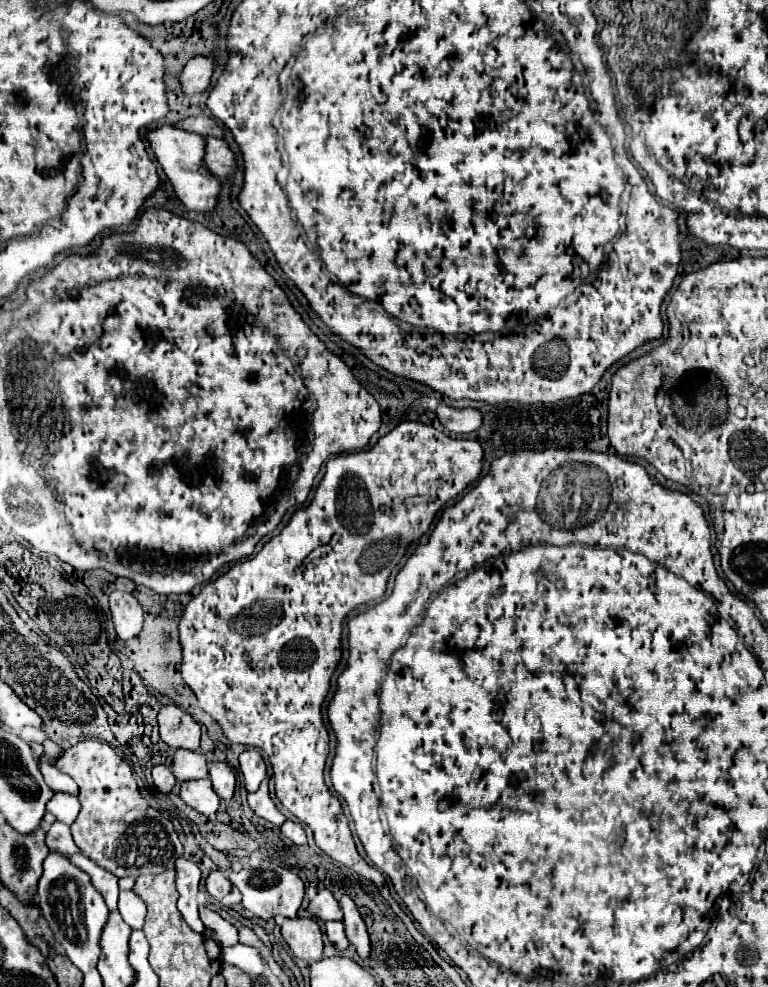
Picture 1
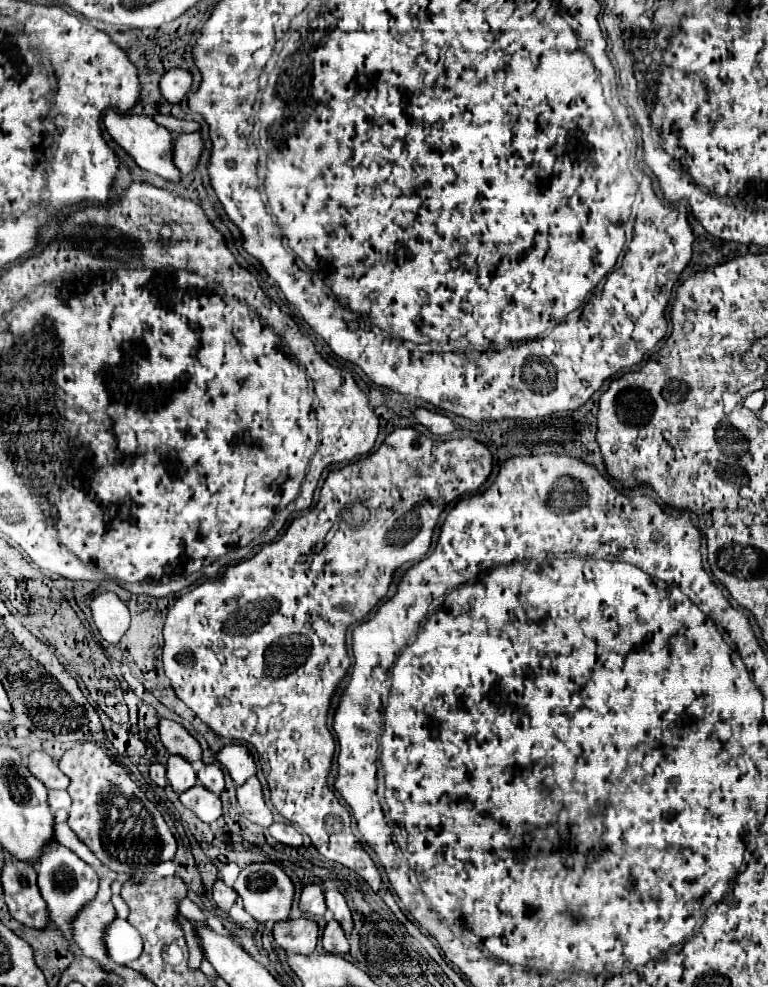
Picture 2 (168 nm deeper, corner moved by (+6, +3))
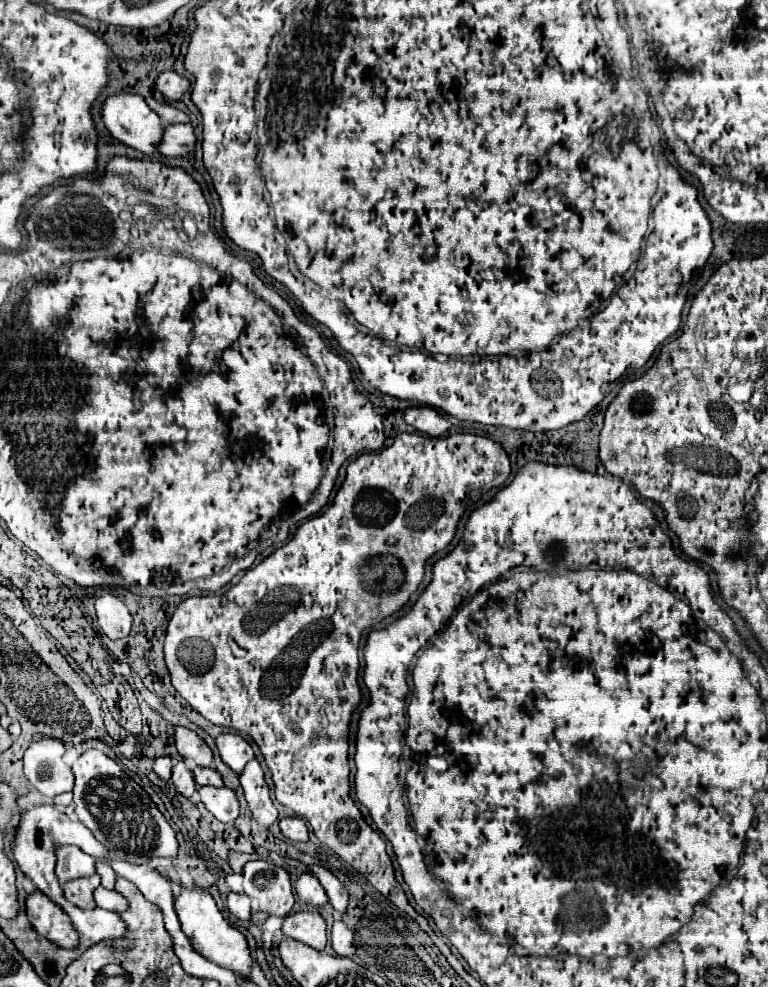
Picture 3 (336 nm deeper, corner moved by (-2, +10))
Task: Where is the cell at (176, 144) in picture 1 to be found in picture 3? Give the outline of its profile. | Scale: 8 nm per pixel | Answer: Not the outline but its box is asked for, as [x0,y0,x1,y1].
[101,93,163,155]

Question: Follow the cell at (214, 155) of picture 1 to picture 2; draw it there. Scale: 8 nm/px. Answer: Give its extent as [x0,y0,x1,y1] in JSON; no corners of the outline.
[173,132,203,174]

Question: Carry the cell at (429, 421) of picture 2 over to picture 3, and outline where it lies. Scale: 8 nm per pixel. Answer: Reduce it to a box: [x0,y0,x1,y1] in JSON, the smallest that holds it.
[403,407,451,437]

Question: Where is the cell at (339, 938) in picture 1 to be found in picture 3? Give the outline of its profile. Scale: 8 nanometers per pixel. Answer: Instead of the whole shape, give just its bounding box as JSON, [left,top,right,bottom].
[331,919,355,957]

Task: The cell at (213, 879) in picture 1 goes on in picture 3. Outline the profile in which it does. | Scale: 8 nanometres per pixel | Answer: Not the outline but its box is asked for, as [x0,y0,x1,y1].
[227,893,251,921]

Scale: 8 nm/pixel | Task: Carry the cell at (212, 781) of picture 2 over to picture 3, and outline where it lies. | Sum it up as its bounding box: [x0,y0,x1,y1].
[193,767,223,787]

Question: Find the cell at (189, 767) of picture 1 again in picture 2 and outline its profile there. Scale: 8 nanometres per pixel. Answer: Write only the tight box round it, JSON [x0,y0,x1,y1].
[167,754,197,792]

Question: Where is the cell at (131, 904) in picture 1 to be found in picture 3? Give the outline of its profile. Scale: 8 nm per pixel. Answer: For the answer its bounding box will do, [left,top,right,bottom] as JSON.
[93,887,127,911]

